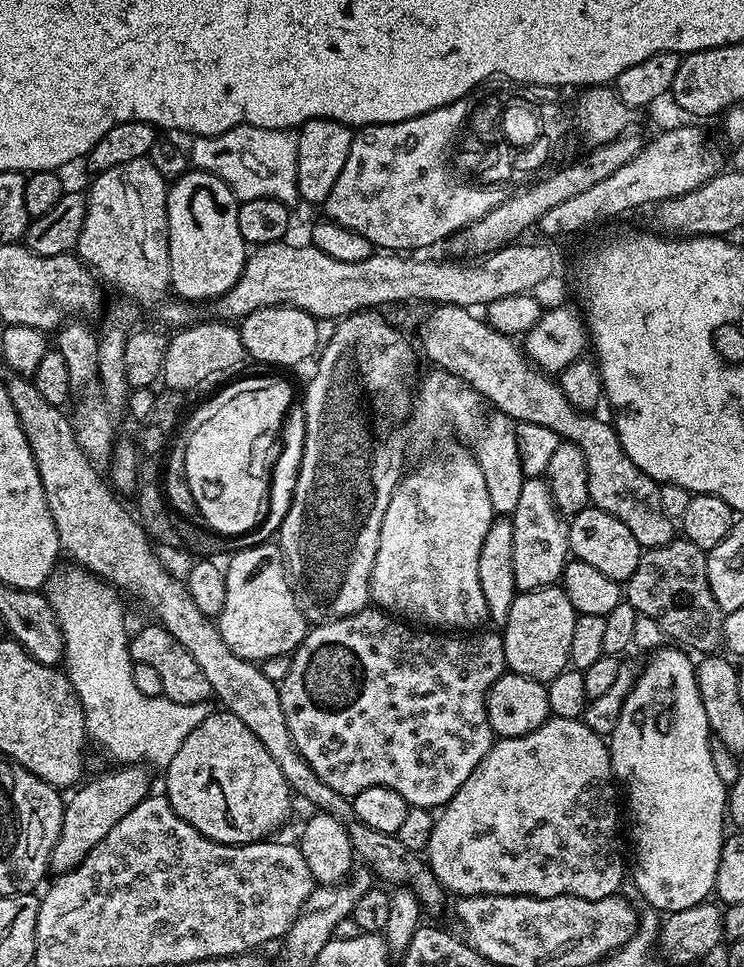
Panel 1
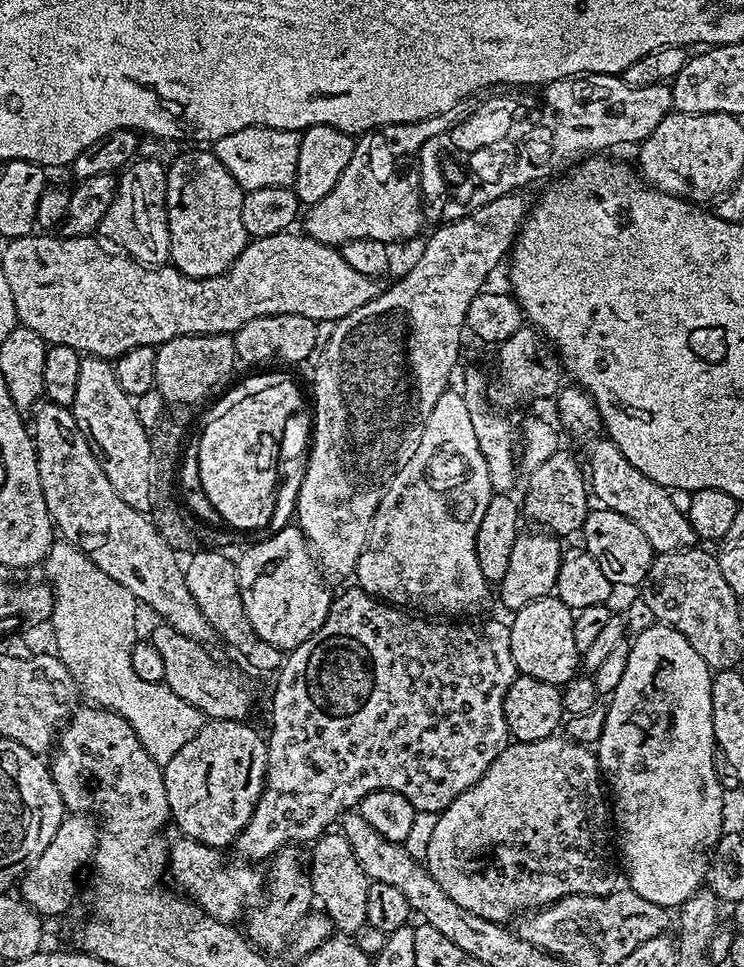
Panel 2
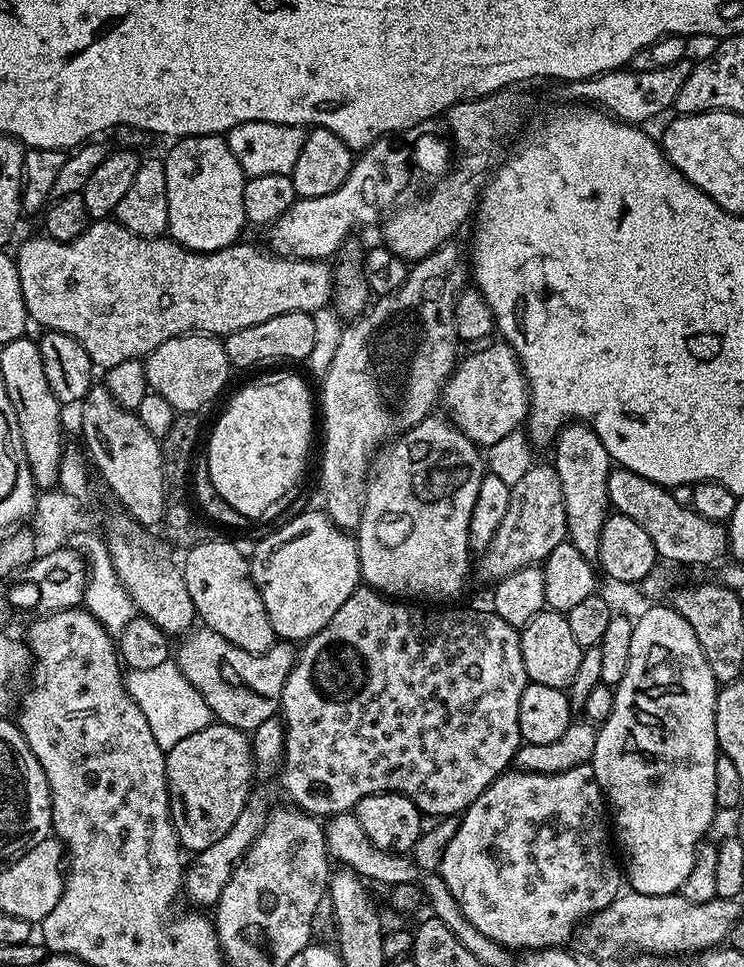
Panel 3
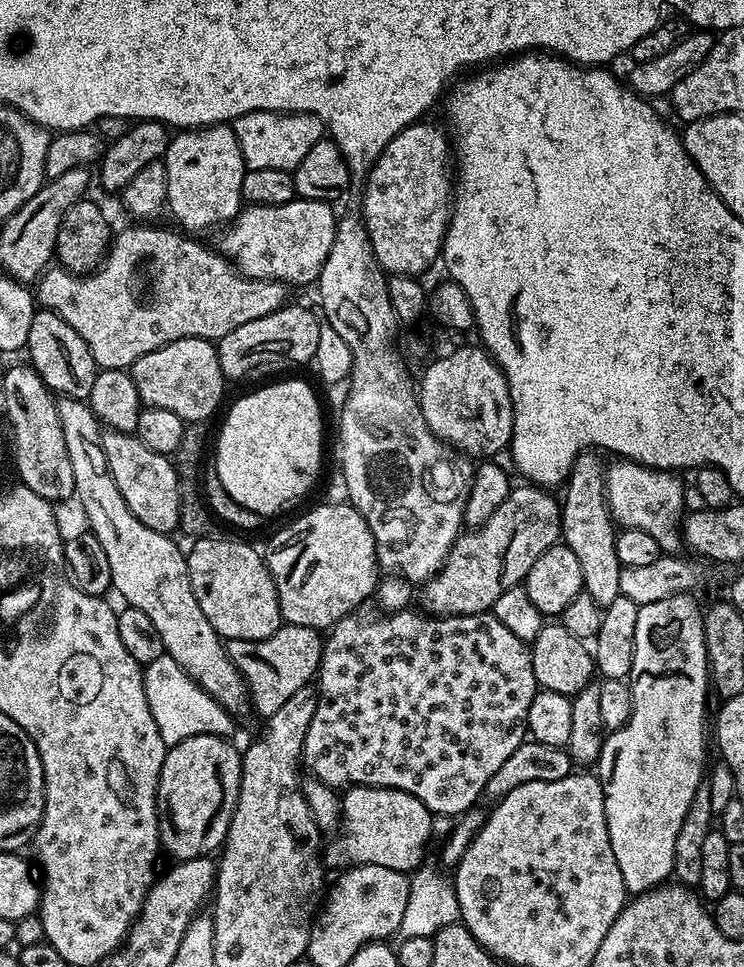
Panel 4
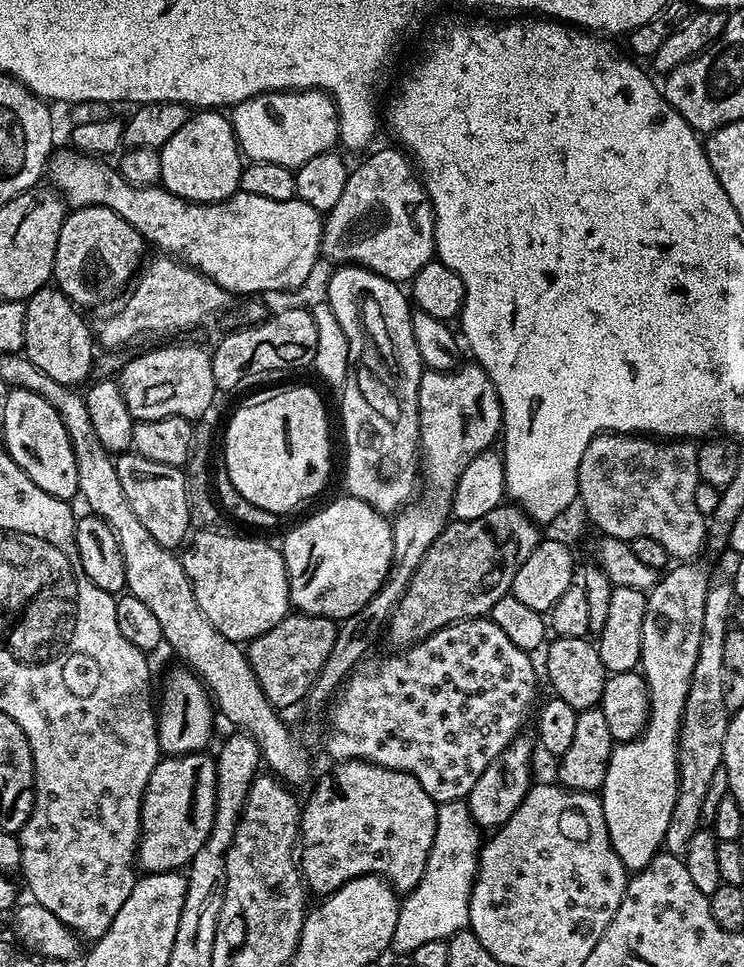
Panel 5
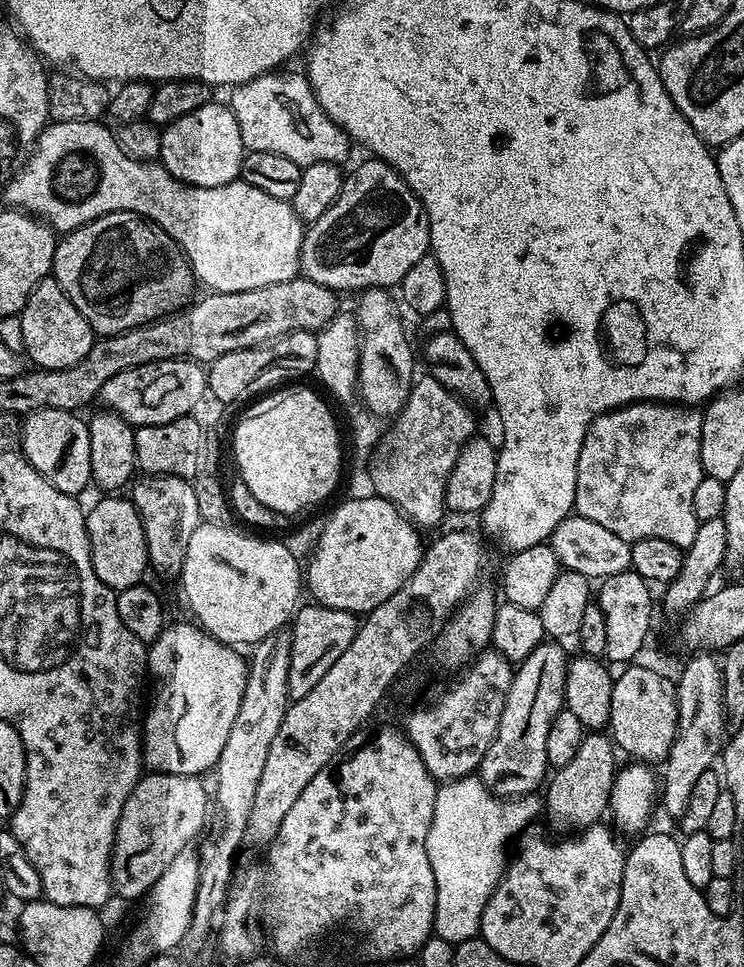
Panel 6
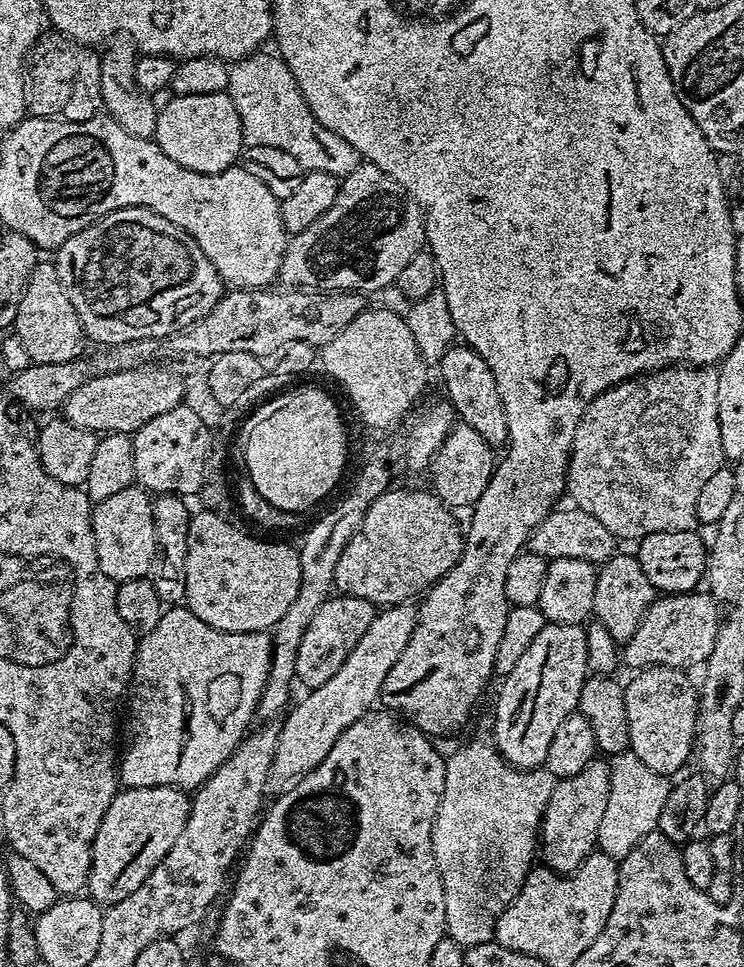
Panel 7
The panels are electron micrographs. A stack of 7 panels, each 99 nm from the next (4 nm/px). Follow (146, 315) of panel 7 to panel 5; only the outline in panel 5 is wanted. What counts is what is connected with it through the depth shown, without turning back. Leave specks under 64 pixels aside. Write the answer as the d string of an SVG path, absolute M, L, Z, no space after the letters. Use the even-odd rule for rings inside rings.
M97 204L72 208L65 215L58 234L58 250L54 250L55 287L65 292L73 304L85 309L104 304L133 283L146 260L144 248L144 236L114 210Z

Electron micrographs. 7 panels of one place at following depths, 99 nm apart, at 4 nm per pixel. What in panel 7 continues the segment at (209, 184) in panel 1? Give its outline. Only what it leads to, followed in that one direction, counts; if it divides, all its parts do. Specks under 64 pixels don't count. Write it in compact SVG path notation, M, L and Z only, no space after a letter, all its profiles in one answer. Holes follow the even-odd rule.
M227 92L173 95L156 113L155 142L166 154L198 174L218 174L241 159L245 147L242 122Z

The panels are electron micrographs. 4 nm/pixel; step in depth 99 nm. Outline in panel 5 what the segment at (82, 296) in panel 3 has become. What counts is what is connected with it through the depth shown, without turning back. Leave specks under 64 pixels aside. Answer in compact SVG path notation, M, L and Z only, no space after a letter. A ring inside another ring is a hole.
M166 254L157 257L143 267L120 310L93 321L93 335L97 343L103 345L103 349L118 350L124 346L122 344L128 344L140 336L192 328L220 313L232 300L231 293L196 268Z

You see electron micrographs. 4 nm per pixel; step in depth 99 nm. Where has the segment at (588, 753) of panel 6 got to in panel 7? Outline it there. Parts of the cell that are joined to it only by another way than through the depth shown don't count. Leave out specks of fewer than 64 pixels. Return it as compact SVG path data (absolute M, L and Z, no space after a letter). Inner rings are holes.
M597 758L578 774L565 780L557 780L554 794L550 794L550 802L546 802L544 817L540 823L538 852L544 860L543 867L552 872L567 874L578 870L582 862L596 848L598 826L602 826L602 814L606 810L606 798L610 798L609 761Z

